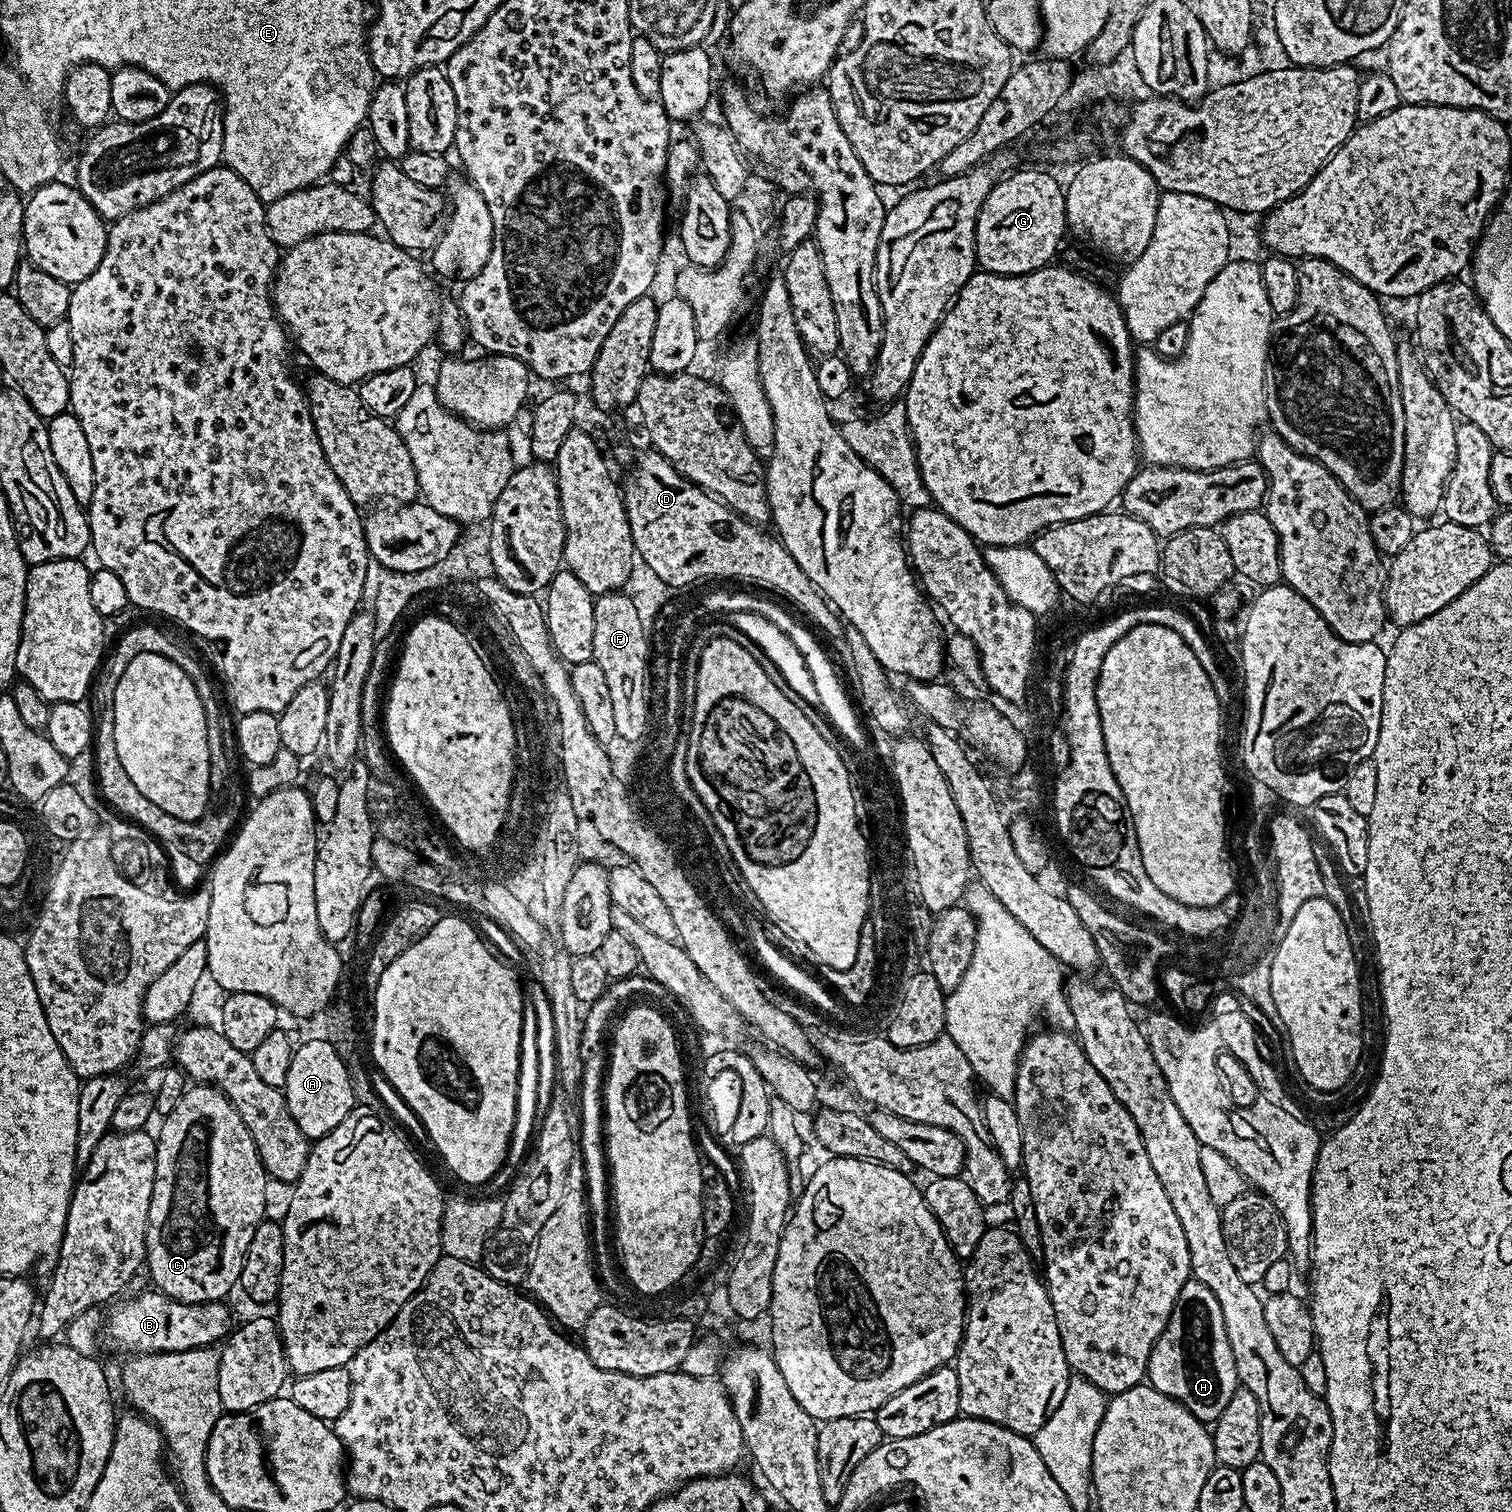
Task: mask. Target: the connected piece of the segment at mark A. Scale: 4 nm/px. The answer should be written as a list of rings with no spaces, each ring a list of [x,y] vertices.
[[[327,1038],[295,1045],[282,1091],[290,1110],[290,1118],[298,1122],[298,1130],[302,1130],[302,1134],[306,1134],[310,1142],[321,1140],[323,1136],[330,1134],[334,1126],[338,1126],[354,1111],[356,1104],[345,1057],[334,1050]]]

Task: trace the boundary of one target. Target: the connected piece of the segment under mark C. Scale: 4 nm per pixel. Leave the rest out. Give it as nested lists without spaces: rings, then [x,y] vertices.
[[[196,1084],[185,1091],[184,1097],[170,1110],[170,1114],[163,1117],[160,1123],[160,1136],[155,1137],[156,1141],[156,1173],[154,1174],[154,1194],[150,1198],[150,1214],[146,1226],[146,1273],[153,1280],[155,1291],[164,1293],[171,1300],[186,1302],[187,1304],[208,1304],[212,1300],[223,1301],[224,1295],[231,1288],[235,1289],[240,1283],[244,1255],[250,1246],[250,1238],[254,1238],[254,1230],[266,1219],[264,1207],[268,1204],[268,1184],[270,1177],[262,1166],[260,1155],[256,1149],[254,1138],[250,1130],[246,1130],[246,1122],[238,1118],[238,1110],[227,1100],[218,1089],[207,1084]]]

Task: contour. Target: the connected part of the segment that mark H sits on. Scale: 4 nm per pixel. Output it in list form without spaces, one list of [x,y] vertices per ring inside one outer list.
[[[1191,1278],[1184,1283],[1174,1302],[1174,1310],[1150,1354],[1146,1380],[1151,1388],[1174,1398],[1199,1420],[1214,1422],[1222,1410],[1226,1410],[1226,1402],[1230,1402],[1238,1387],[1236,1363],[1234,1350],[1230,1350],[1230,1338],[1226,1338],[1226,1326],[1222,1322],[1222,1306],[1218,1306],[1218,1298],[1214,1298],[1210,1286]]]

